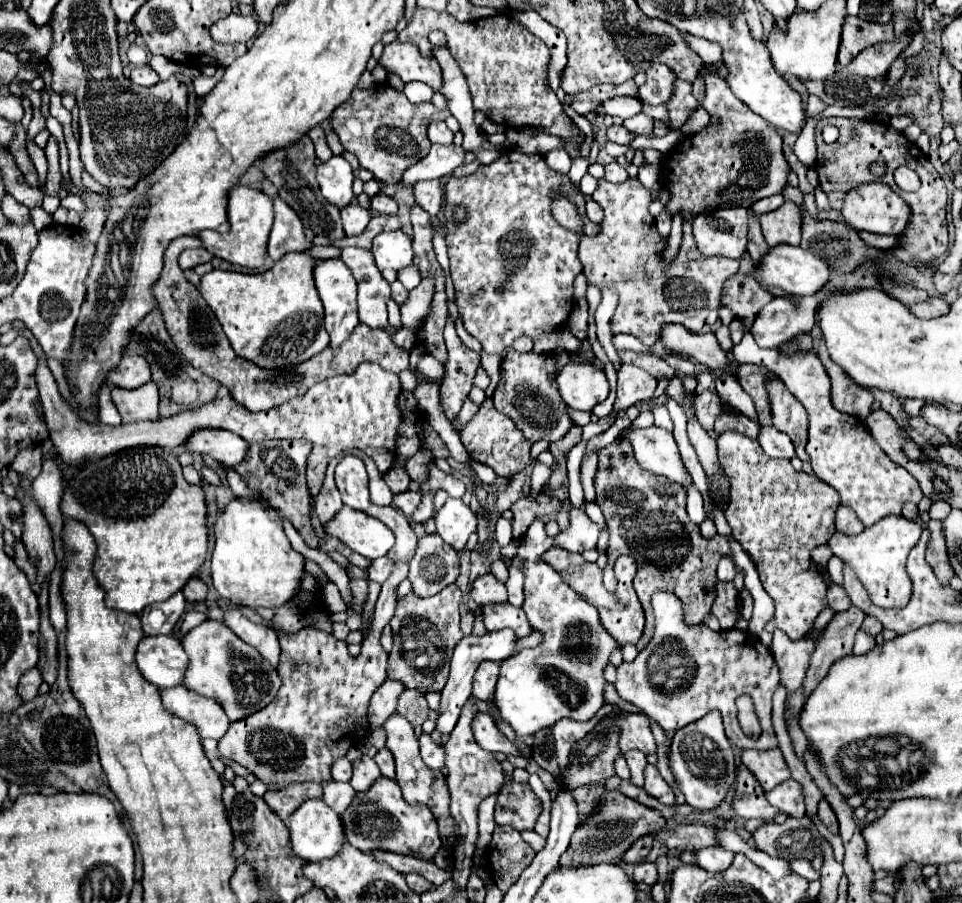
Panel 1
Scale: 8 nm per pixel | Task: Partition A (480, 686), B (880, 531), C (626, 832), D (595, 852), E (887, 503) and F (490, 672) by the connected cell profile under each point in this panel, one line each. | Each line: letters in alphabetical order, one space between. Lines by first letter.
A F
B
C D
E

